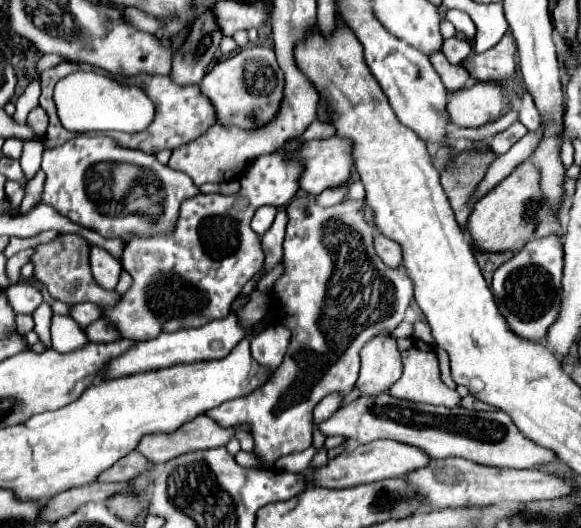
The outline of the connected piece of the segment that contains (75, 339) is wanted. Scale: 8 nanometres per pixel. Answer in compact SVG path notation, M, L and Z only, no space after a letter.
M54 314L50 330L52 330L52 348L58 352L72 352L88 344L84 328L70 316Z

